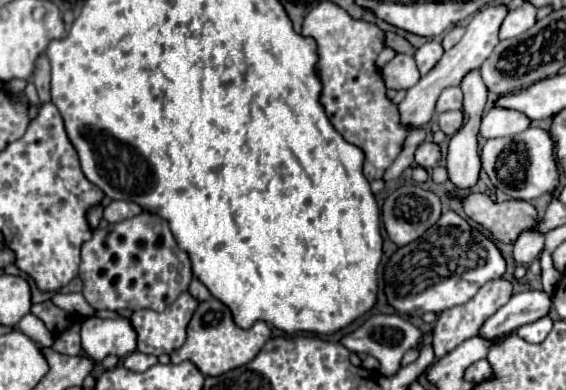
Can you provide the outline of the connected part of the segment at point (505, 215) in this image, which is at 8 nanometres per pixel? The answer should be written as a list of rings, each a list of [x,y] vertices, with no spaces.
[[[467,193],[463,199],[463,211],[475,223],[489,229],[499,241],[513,243],[517,237],[535,227],[537,211],[527,201],[495,203],[485,193]]]

